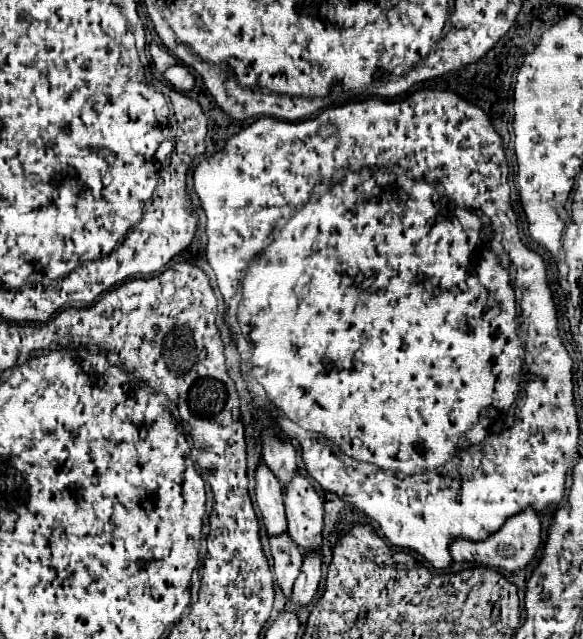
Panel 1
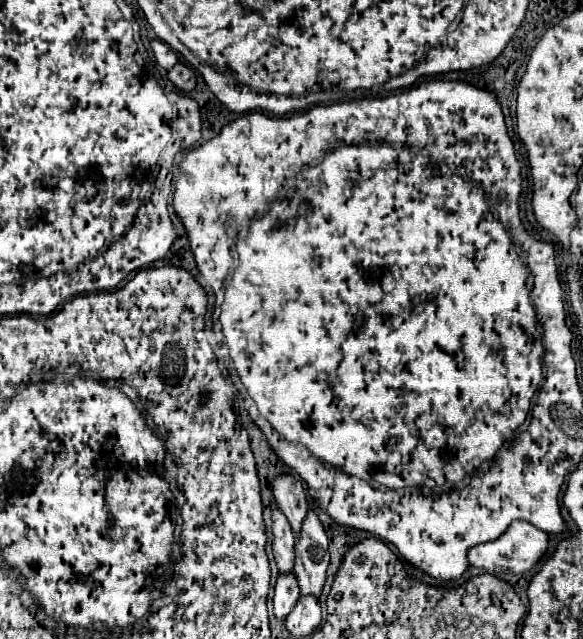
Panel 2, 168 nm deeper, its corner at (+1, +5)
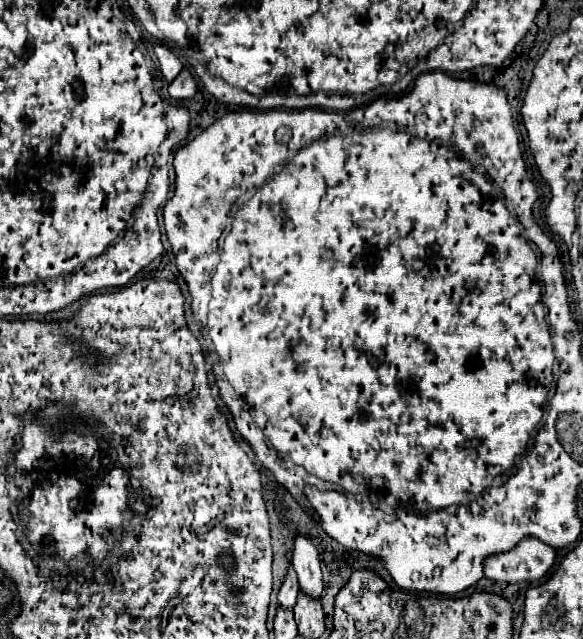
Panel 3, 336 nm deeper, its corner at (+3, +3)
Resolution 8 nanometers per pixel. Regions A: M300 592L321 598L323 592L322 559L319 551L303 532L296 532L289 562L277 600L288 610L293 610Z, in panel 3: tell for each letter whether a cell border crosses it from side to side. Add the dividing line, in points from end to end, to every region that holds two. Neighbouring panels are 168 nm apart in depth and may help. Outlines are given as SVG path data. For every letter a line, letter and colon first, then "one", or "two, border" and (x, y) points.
A: two, border (292, 561), (296, 576), (300, 591)

